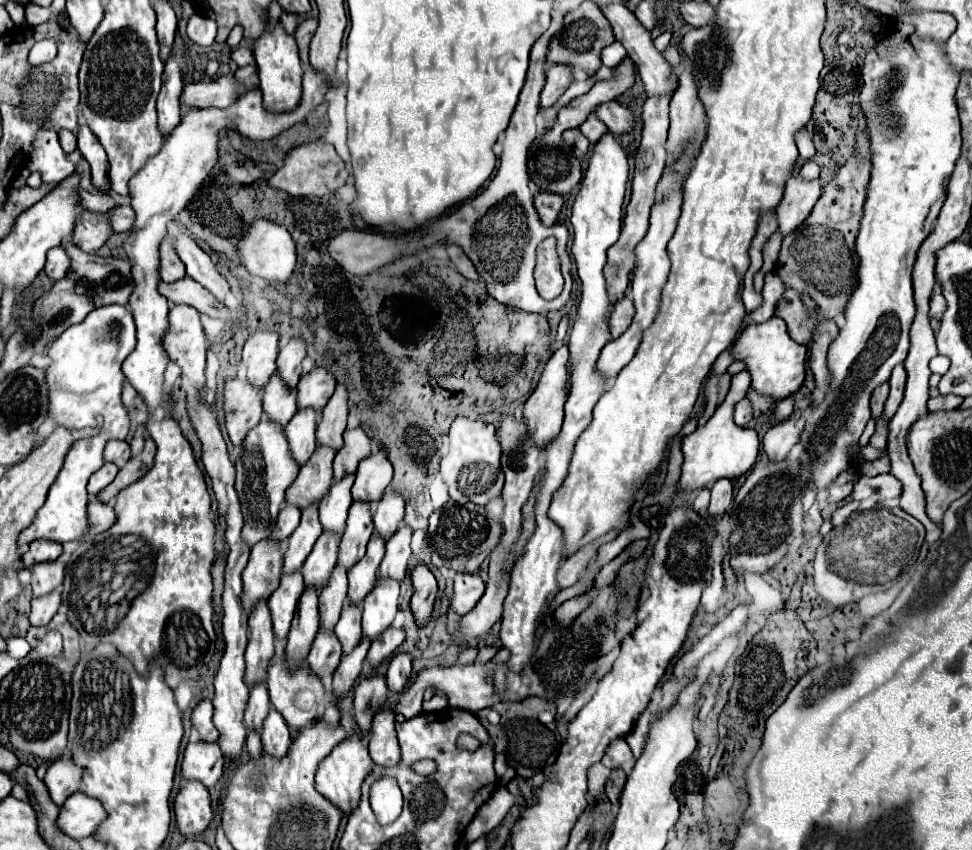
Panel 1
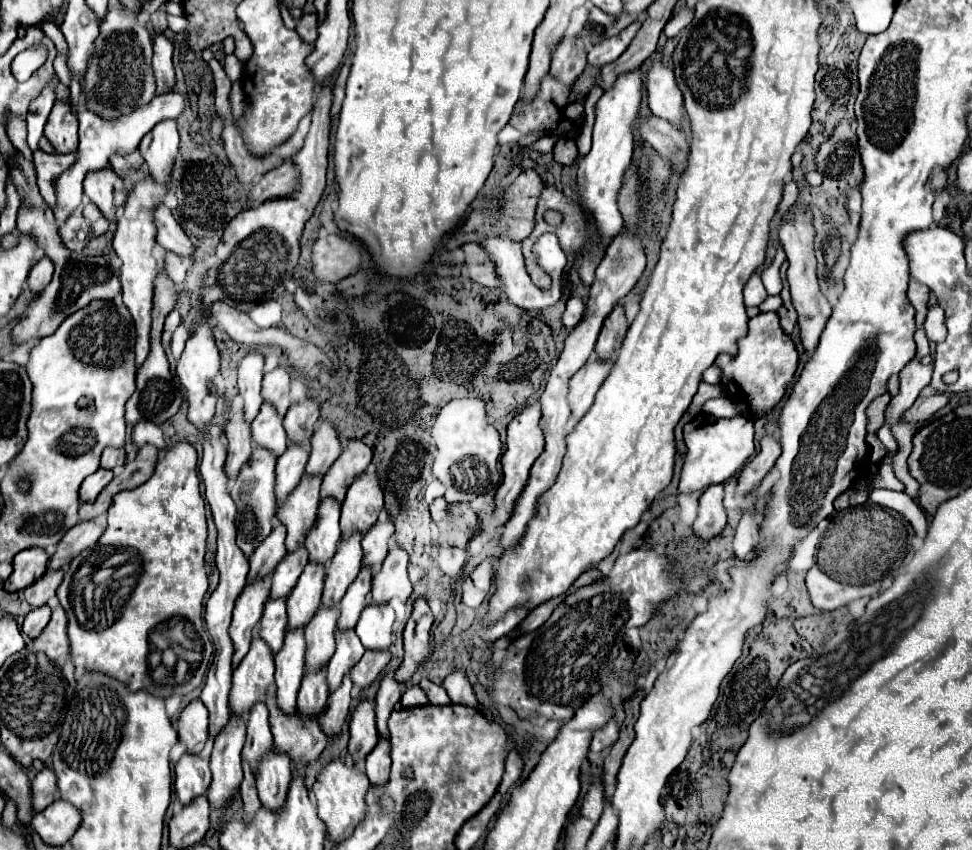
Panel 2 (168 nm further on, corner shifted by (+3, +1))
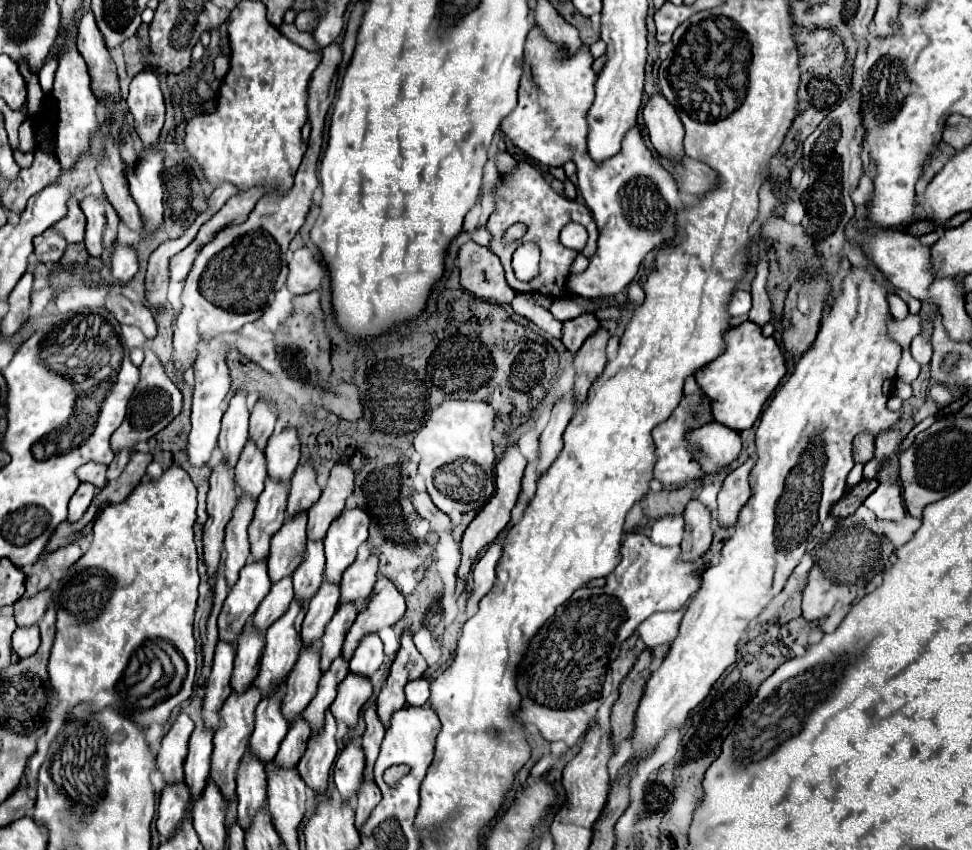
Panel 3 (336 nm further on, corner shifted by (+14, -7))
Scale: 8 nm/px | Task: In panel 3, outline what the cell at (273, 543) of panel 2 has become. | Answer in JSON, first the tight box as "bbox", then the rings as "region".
{"bbox":[218,562,272,644],"region":[[[248,562],[242,568],[240,578],[228,592],[218,616],[218,632],[222,642],[236,644],[244,624],[256,612],[270,586],[272,584],[268,578],[266,562]]]}

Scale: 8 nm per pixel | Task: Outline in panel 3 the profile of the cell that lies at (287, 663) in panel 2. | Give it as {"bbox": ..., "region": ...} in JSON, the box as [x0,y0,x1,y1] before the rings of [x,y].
{"bbox":[250,688,288,762],"region":[[[276,688],[274,692],[266,694],[256,708],[256,728],[250,738],[250,752],[262,762],[274,760],[282,738],[288,732],[288,724],[280,712],[282,690]]]}

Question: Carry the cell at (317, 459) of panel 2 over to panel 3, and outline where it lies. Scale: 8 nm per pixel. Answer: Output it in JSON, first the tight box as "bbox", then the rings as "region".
{"bbox":[288,464,320,518],"region":[[[300,464],[292,476],[292,488],[288,494],[288,516],[294,518],[300,512],[308,512],[320,498],[316,484],[316,472],[308,464]]]}

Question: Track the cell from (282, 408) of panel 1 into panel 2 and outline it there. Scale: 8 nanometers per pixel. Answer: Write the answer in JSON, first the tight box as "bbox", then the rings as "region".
{"bbox":[251,402,287,456],"region":[[[263,402],[257,420],[253,420],[251,424],[251,432],[253,440],[263,448],[269,448],[275,456],[281,456],[285,452],[287,432],[283,428],[283,418],[269,402]]]}

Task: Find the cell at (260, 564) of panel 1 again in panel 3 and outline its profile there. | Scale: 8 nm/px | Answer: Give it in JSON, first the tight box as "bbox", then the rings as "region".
{"bbox":[202,640,234,730],"region":[[[222,640],[216,646],[214,662],[212,662],[212,672],[202,684],[204,698],[202,698],[202,720],[204,726],[210,730],[218,730],[220,726],[220,708],[226,702],[226,696],[230,696],[230,676],[232,676],[232,666],[234,666],[234,646],[224,644]]]}

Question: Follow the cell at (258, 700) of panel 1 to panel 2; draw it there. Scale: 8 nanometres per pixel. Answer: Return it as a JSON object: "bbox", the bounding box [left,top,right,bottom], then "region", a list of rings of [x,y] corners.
{"bbox":[243,702,273,772],"region":[[[257,702],[247,718],[247,742],[243,746],[243,758],[249,760],[253,772],[257,770],[257,760],[261,760],[261,752],[273,744],[273,736],[269,730],[269,710],[263,702]]]}

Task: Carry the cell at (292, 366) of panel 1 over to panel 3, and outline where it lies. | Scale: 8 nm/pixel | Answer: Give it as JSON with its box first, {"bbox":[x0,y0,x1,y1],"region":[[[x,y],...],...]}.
{"bbox":[248,400,276,450],"region":[[[258,400],[250,414],[250,432],[248,432],[248,438],[256,444],[258,450],[266,448],[266,442],[274,430],[274,424],[276,424],[274,408],[268,402]]]}

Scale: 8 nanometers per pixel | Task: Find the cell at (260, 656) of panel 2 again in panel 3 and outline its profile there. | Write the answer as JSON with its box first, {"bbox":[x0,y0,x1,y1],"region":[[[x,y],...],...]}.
{"bbox":[210,686,262,806],"region":[[[250,686],[242,694],[232,692],[230,698],[226,700],[226,704],[220,710],[222,724],[216,730],[214,740],[212,740],[214,752],[212,752],[212,758],[210,758],[210,780],[214,780],[214,784],[220,788],[222,796],[226,800],[226,806],[230,804],[232,796],[236,794],[236,770],[238,770],[238,764],[240,764],[244,752],[248,750],[248,740],[250,740],[250,734],[254,730],[254,710],[256,710],[260,700],[262,700],[262,694],[258,692],[258,688]]]}

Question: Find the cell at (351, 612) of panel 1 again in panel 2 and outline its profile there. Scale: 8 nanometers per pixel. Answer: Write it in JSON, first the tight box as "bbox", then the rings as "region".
{"bbox":[329,628,365,690],"region":[[[353,628],[337,630],[335,642],[337,642],[337,650],[335,650],[333,658],[329,660],[329,690],[337,688],[337,684],[341,684],[341,676],[349,668],[353,668],[365,652],[365,648]]]}

